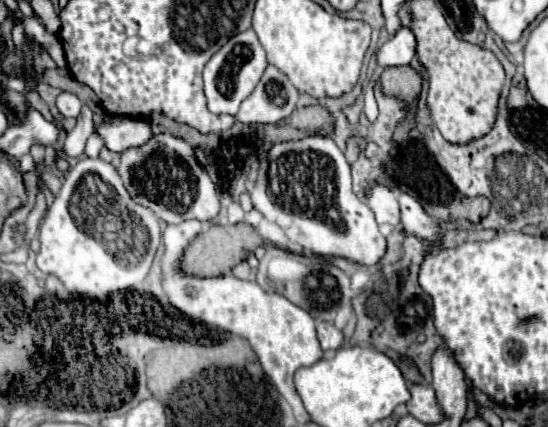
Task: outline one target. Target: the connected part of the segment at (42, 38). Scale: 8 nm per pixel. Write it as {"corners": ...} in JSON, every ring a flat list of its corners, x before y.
{"corners":[[25,17,23,19,23,25,26,35,33,38,35,43,44,48,57,64,58,68,62,69,67,67,63,47,58,42,56,35,47,32,35,17]]}

